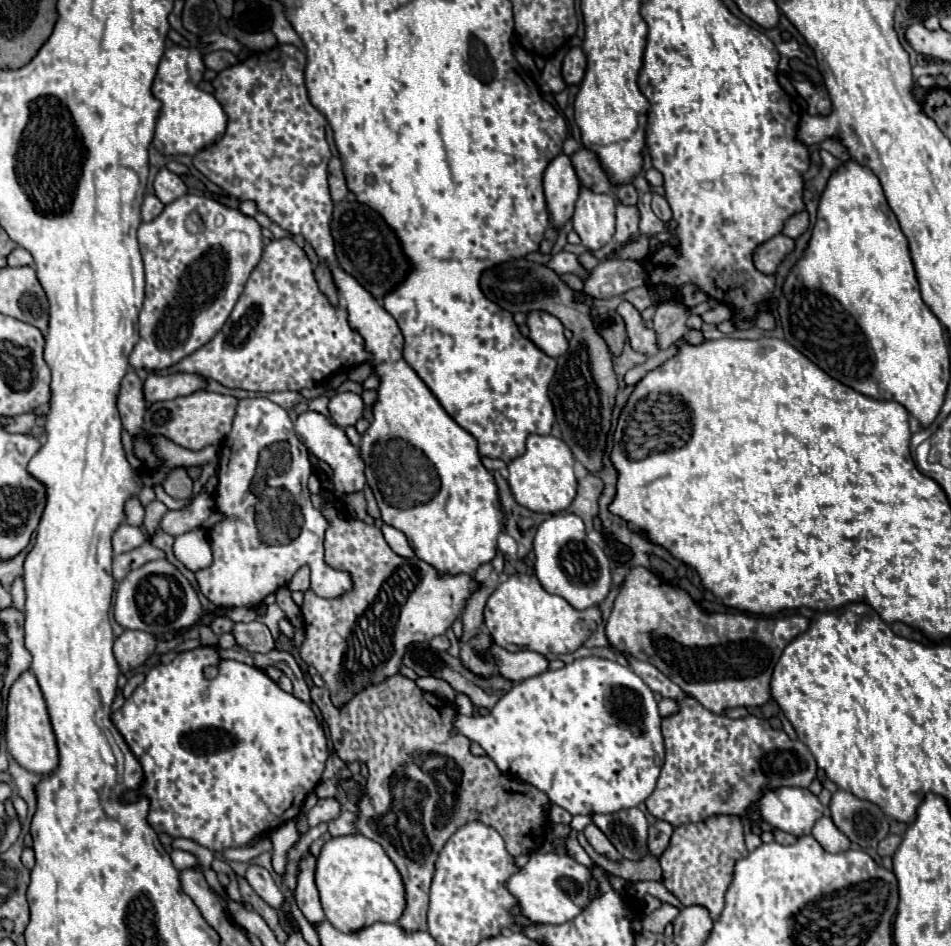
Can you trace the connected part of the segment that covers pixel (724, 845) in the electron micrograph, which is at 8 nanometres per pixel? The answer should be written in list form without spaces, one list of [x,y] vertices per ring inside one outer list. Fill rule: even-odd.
[[[713,815],[699,823],[679,825],[661,855],[663,885],[683,903],[705,907],[713,921],[719,919],[725,907],[725,893],[733,881],[733,867],[739,859],[747,857],[743,823],[737,815]]]

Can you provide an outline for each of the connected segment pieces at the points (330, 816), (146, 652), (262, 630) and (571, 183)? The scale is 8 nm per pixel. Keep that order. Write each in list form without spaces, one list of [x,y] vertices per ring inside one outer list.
[[[321,799],[307,813],[307,821],[309,821],[309,827],[315,827],[323,821],[333,821],[337,815],[339,815],[339,801],[337,799]]]
[[[123,631],[121,637],[115,639],[115,659],[121,669],[121,673],[129,673],[143,665],[147,657],[155,651],[155,637],[143,631]]]
[[[259,621],[235,623],[233,635],[235,635],[237,643],[251,653],[269,653],[275,647],[271,631],[267,629],[267,625],[259,623]]]
[[[561,153],[557,155],[545,169],[543,175],[543,189],[547,199],[547,209],[551,213],[553,225],[563,227],[565,221],[571,219],[573,207],[579,195],[579,177],[571,163],[571,159]]]

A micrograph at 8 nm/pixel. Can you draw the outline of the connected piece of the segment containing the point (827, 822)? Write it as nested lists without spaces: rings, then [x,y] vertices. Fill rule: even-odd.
[[[827,815],[821,817],[821,819],[815,823],[811,835],[819,841],[819,845],[821,845],[827,853],[841,853],[841,851],[847,851],[849,845],[851,845],[851,841],[835,827],[835,823],[831,821],[831,817],[827,817]]]

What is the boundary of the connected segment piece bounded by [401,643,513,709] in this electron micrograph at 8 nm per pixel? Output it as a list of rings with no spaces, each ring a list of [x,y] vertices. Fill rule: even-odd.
[[[427,643],[427,645],[409,645],[409,647],[407,647],[407,653],[403,655],[401,661],[403,661],[405,667],[413,669],[419,677],[423,677],[423,675],[433,675],[433,677],[445,679],[457,693],[465,693],[465,695],[473,701],[475,707],[491,709],[491,707],[499,701],[499,697],[503,697],[503,693],[507,693],[507,689],[511,689],[511,685],[513,685],[511,681],[503,679],[501,675],[493,675],[493,677],[489,677],[489,679],[481,679],[481,677],[473,675],[471,671],[467,671],[457,657],[451,657],[451,655],[445,653],[445,651],[435,651],[435,649],[431,651],[431,645],[429,645],[429,643]]]

